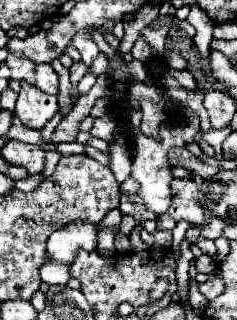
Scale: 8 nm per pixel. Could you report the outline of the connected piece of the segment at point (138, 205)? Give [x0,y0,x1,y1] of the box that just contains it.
[118,195,158,225]

